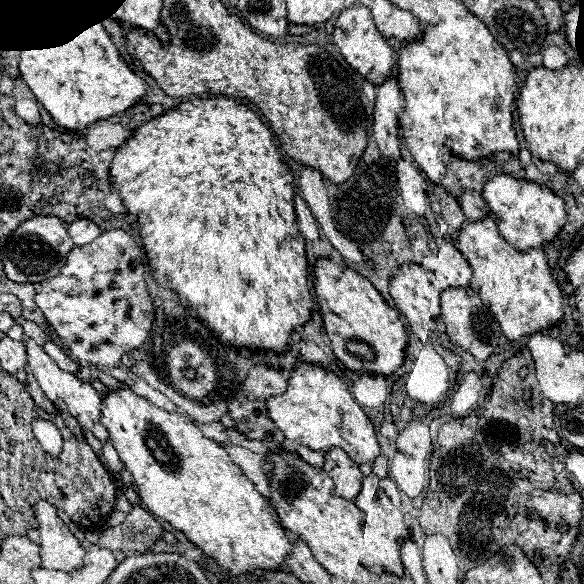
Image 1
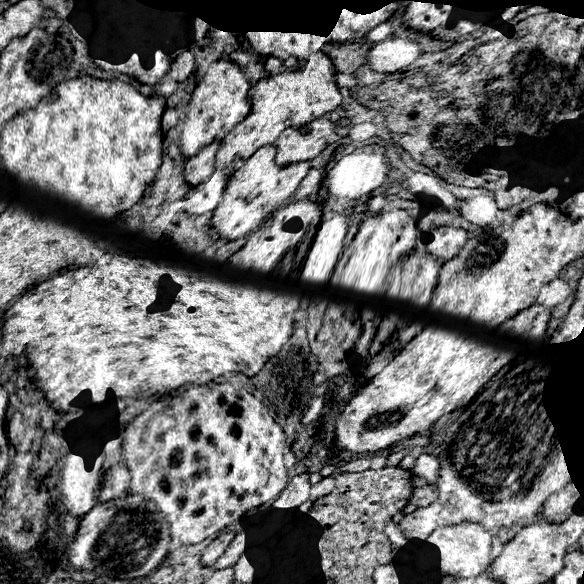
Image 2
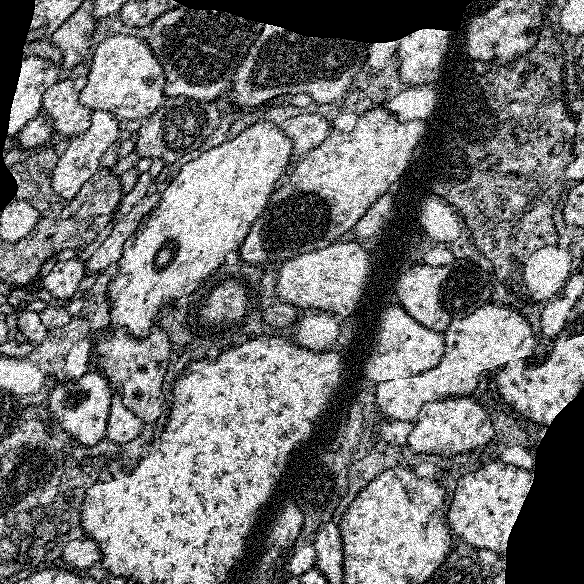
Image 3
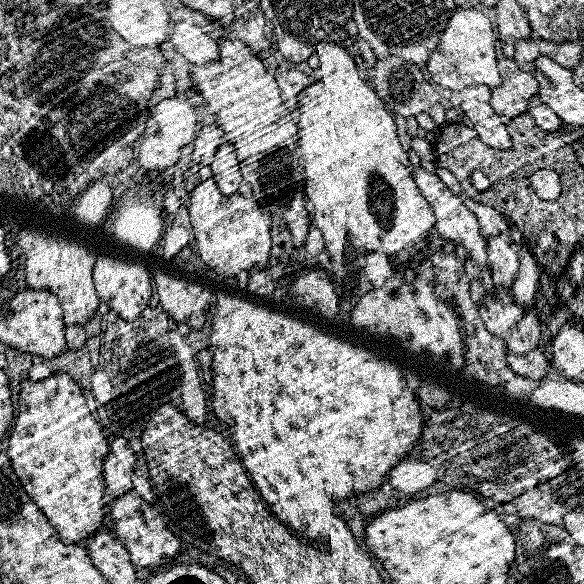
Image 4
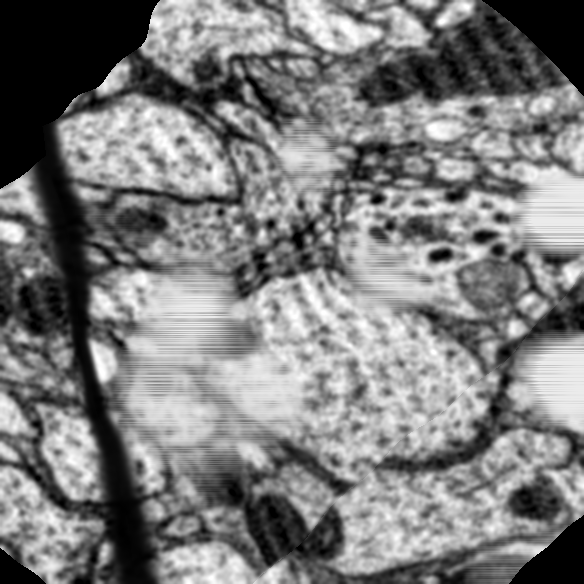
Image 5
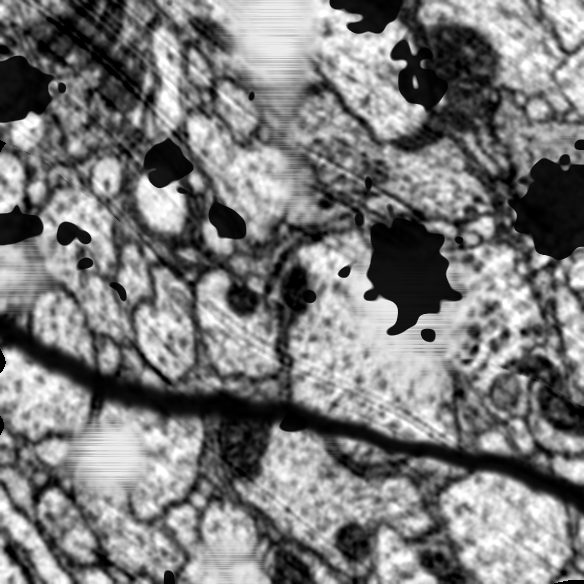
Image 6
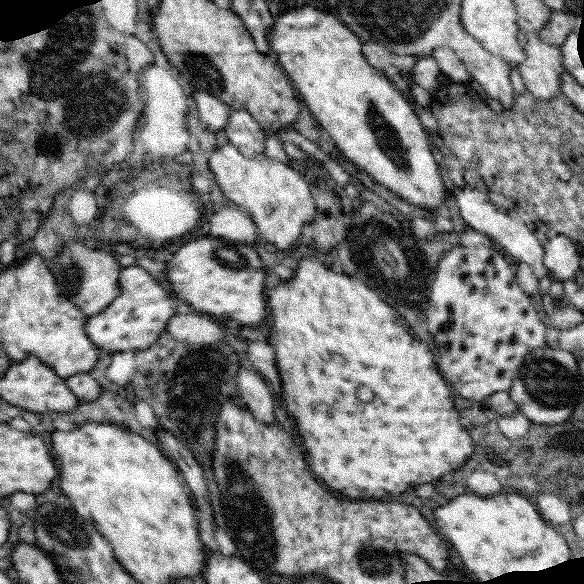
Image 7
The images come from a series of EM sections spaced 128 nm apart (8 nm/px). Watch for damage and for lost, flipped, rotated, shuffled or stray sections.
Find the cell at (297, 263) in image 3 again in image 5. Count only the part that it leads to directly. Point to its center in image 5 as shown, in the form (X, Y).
(147, 297)

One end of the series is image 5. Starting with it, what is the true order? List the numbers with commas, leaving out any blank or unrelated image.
5, 6, 2, 7, 1, 4, 3

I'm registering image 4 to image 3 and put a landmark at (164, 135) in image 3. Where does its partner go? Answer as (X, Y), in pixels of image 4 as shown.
(413, 95)

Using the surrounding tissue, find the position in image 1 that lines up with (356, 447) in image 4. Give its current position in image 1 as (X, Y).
(155, 140)

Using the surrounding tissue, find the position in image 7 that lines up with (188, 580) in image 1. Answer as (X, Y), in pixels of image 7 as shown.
(359, 17)

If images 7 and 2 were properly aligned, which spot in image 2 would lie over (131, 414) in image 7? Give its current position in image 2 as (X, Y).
(139, 212)

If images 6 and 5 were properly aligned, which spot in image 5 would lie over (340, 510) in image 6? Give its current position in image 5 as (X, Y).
(504, 493)

